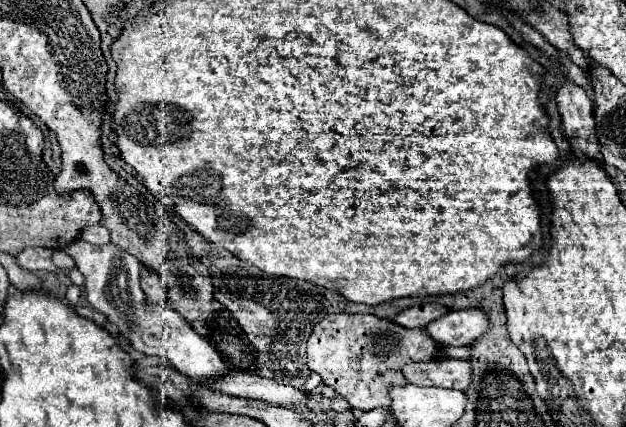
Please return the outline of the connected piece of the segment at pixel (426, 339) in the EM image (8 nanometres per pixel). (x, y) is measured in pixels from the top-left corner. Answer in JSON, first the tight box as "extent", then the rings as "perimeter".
{"extent":[307,313,441,411],"perimeter":[[[367,313],[327,315],[315,325],[307,341],[307,365],[319,373],[323,383],[343,395],[351,407],[371,411],[391,407],[391,387],[407,385],[401,365],[409,361],[429,363],[441,357],[441,347],[425,329],[407,329],[391,319]]]}

